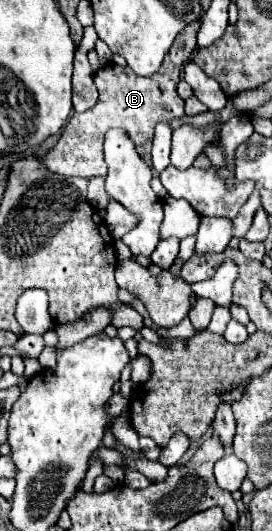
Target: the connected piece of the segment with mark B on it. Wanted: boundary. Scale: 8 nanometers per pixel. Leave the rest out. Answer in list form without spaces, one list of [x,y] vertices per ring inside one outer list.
[[[194,22],[180,36],[176,36],[160,72],[154,72],[148,78],[136,76],[128,66],[122,70],[118,64],[106,64],[102,70],[94,74],[94,84],[98,88],[98,102],[84,114],[74,114],[56,146],[42,158],[42,164],[60,174],[60,176],[80,176],[80,178],[94,178],[106,176],[106,162],[102,156],[102,142],[104,134],[110,128],[124,128],[136,146],[142,146],[146,140],[154,138],[154,126],[158,122],[170,122],[172,118],[184,116],[184,100],[176,92],[176,84],[180,82],[180,72],[186,62],[192,60],[196,50],[196,32],[200,24]]]

